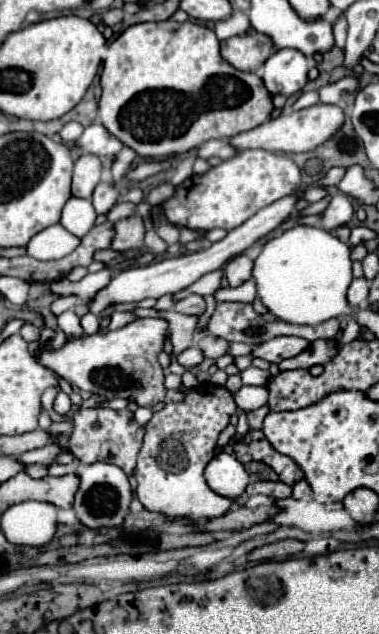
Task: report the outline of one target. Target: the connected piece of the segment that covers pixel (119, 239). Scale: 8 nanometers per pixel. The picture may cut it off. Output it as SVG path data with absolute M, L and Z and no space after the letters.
M131 215L119 219L115 223L115 237L111 241L111 249L125 253L125 251L141 251L145 247L145 227L139 215Z

